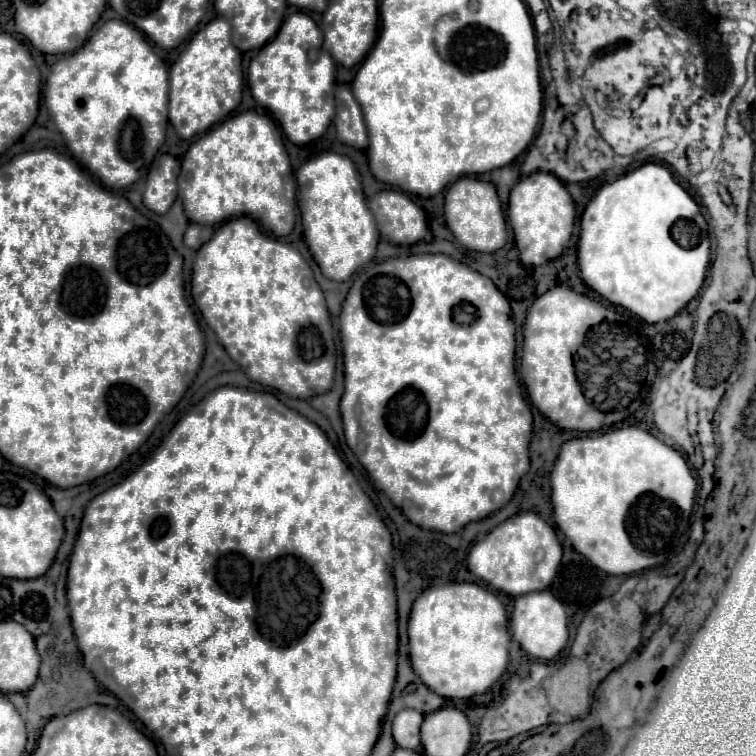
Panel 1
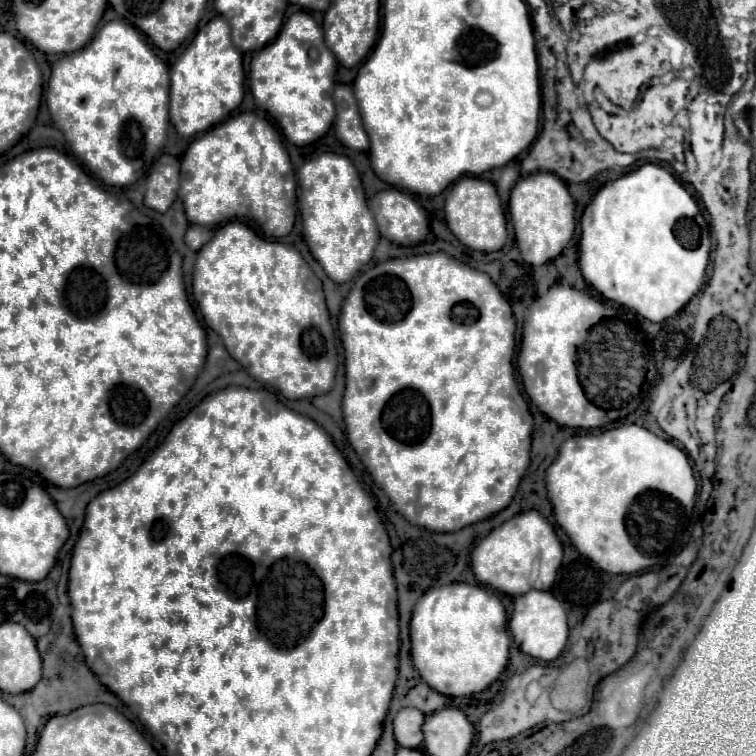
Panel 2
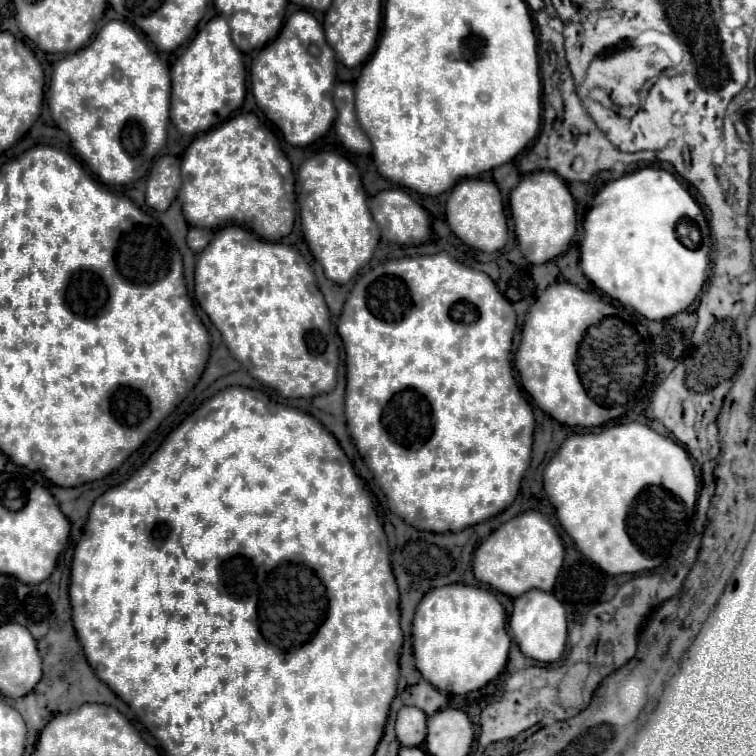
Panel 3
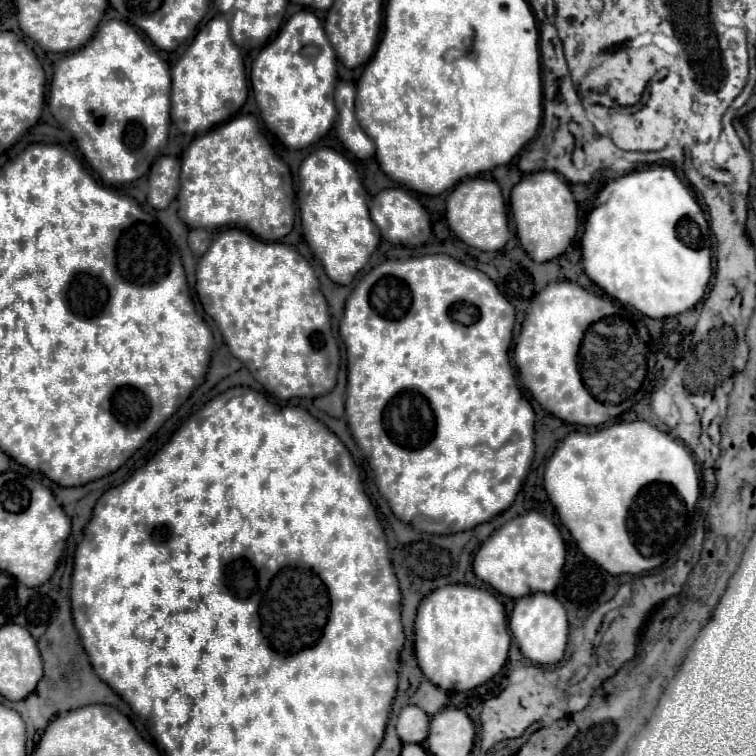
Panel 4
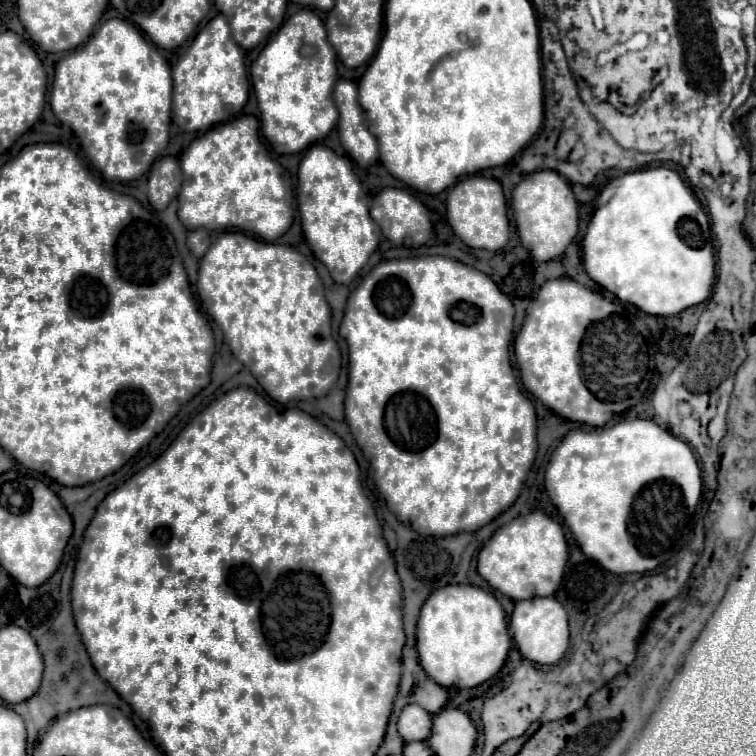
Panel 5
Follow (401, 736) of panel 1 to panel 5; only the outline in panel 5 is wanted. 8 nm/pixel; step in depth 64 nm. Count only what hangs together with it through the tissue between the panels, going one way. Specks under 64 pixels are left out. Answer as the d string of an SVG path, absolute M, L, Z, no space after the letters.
M408 704L400 718L398 718L398 732L404 738L404 742L416 742L426 740L430 736L432 728L432 716L424 712L418 704Z

